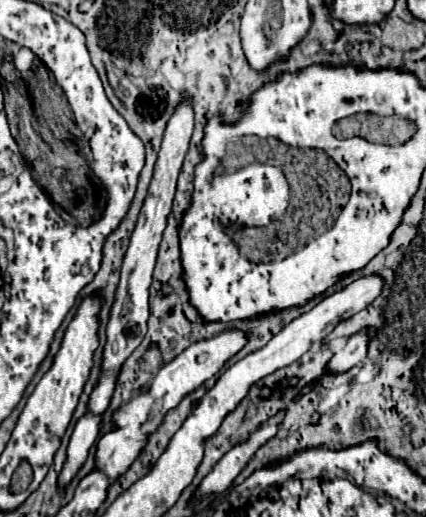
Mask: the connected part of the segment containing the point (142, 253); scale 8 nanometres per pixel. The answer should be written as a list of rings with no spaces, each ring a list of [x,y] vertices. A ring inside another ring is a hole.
[[[184,103],[176,109],[176,113],[172,115],[172,119],[168,121],[166,133],[164,133],[164,141],[162,141],[162,149],[158,153],[158,163],[156,163],[156,171],[148,189],[148,195],[144,199],[144,207],[140,211],[136,229],[132,231],[132,239],[130,239],[130,247],[124,255],[122,261],[122,269],[120,269],[120,283],[116,289],[116,299],[114,305],[110,309],[110,321],[106,325],[106,345],[104,345],[104,353],[102,353],[102,367],[100,367],[100,377],[94,385],[94,391],[90,393],[88,399],[88,411],[76,421],[74,431],[70,435],[70,443],[66,449],[66,463],[58,475],[58,489],[60,493],[64,493],[64,489],[70,485],[70,481],[74,479],[74,475],[82,469],[82,465],[88,459],[90,447],[96,443],[98,433],[100,433],[100,425],[102,425],[102,415],[106,413],[110,401],[112,401],[112,393],[116,387],[116,379],[118,373],[124,365],[124,361],[132,355],[132,351],[142,343],[142,337],[146,335],[146,321],[150,315],[150,307],[148,307],[148,289],[152,283],[152,271],[156,265],[156,253],[158,253],[158,245],[162,241],[162,231],[166,227],[166,217],[172,209],[172,199],[174,199],[174,191],[176,191],[176,179],[178,173],[182,169],[182,161],[184,155],[188,151],[188,143],[190,143],[190,135],[194,129],[194,113],[192,109]]]

